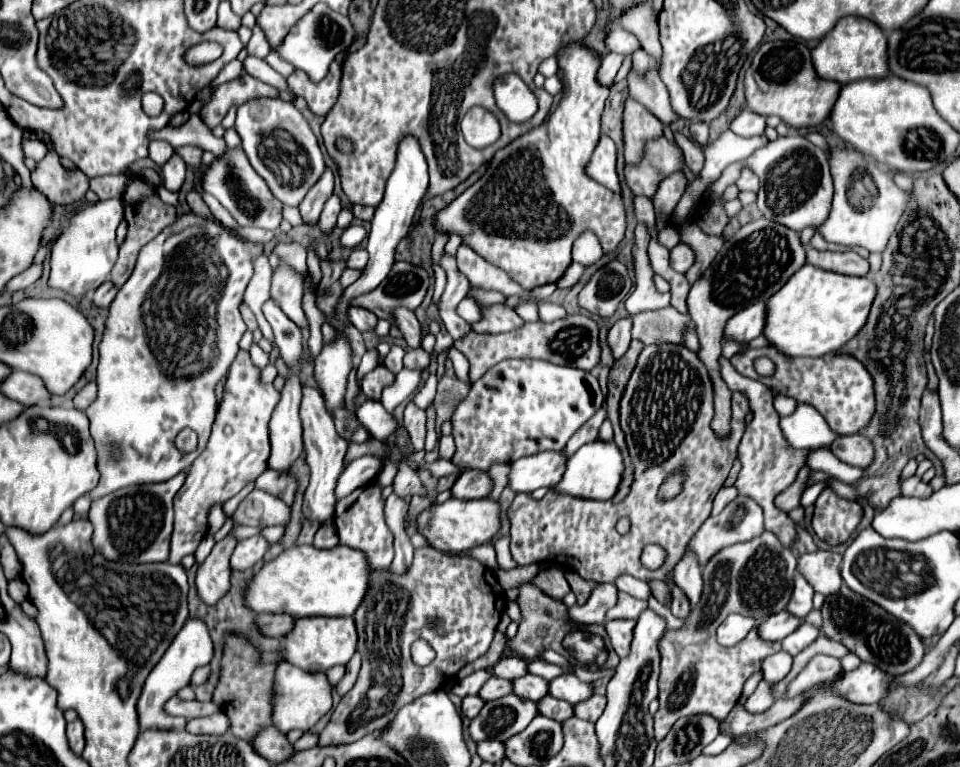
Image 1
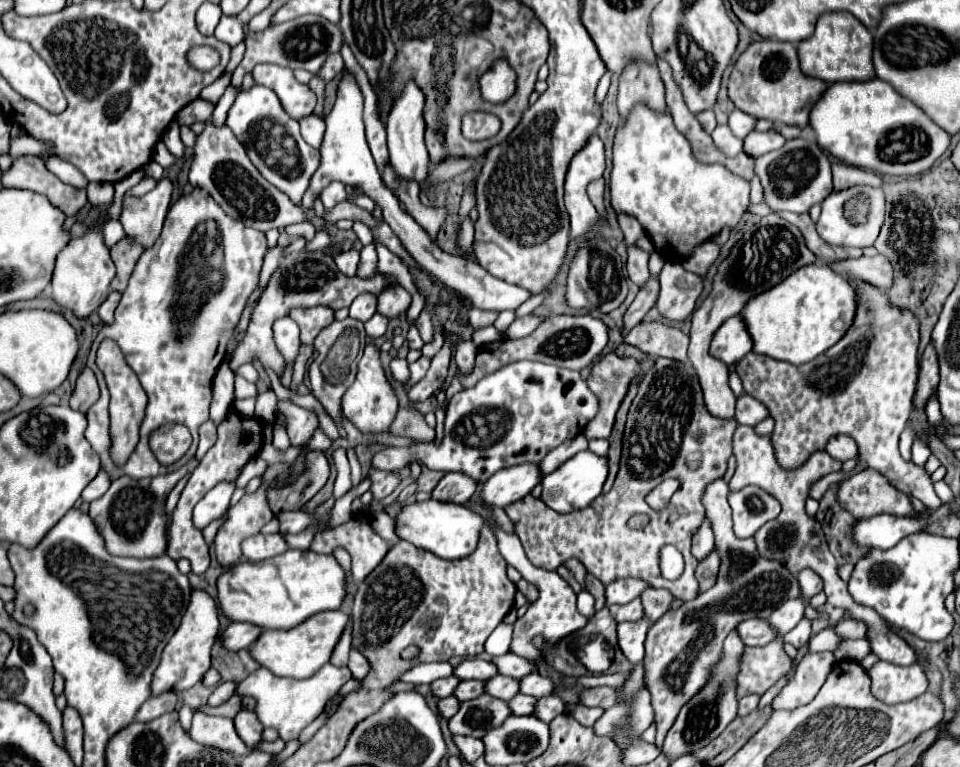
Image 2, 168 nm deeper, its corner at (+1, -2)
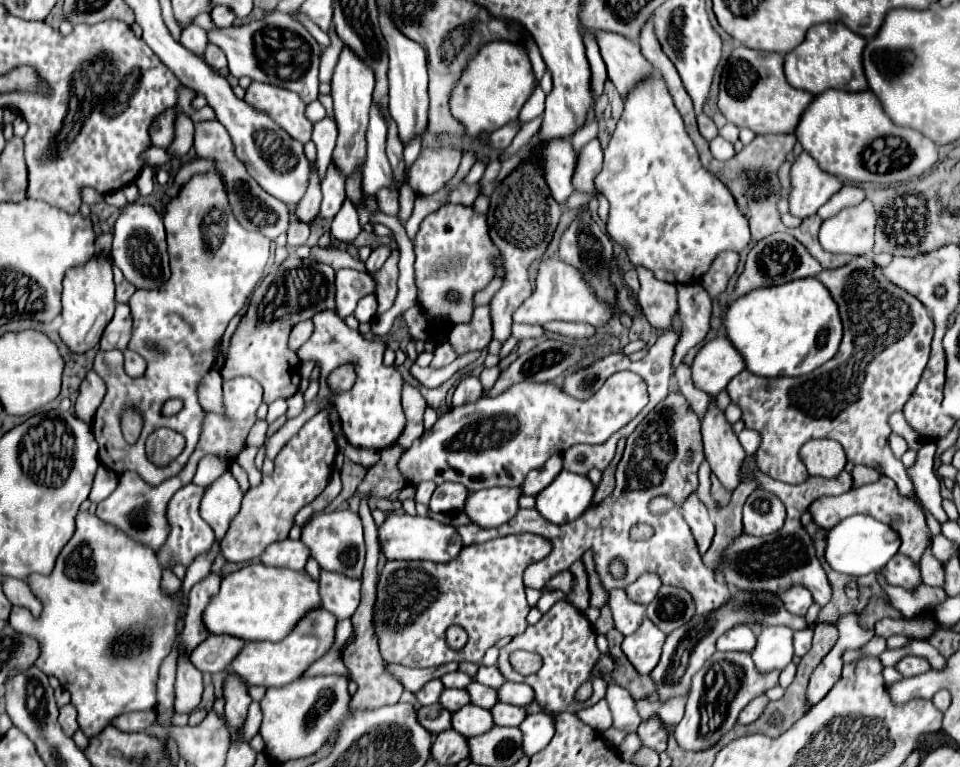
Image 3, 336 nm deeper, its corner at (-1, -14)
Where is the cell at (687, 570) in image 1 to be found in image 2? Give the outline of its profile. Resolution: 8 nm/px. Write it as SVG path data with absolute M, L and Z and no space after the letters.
M704 517L700 529L694 533L692 539L692 553L696 555L698 561L702 561L714 547L714 531L712 531L712 523L708 517Z

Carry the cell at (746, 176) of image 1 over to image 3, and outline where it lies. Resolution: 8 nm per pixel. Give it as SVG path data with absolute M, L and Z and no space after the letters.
M658 73L626 97L620 123L604 149L604 167L596 177L596 191L610 201L608 235L628 251L632 265L642 265L658 279L674 285L698 281L720 251L742 251L750 241L746 217L726 183L702 167L698 151L684 129L684 121Z

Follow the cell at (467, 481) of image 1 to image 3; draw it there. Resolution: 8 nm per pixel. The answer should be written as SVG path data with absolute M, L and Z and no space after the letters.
M442 483L436 487L430 499L430 511L432 513L450 513L450 511L462 511L464 499L468 497L468 489L460 483Z

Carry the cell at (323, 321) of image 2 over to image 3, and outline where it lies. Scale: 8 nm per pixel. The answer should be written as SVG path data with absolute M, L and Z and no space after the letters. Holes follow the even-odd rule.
M320 311L314 315L312 321L314 321L314 335L308 339L308 343L304 343L296 351L296 355L302 363L314 361L316 365L320 365L320 393L310 405L306 405L304 413L300 413L298 417L302 421L308 421L310 417L314 417L322 409L320 403L334 399L334 405L338 407L342 431L344 431L350 445L364 447L364 449L376 449L376 451L382 451L382 449L394 445L398 435L404 429L404 423L406 423L406 417L402 411L404 381L402 381L400 371L394 365L384 367L382 355L384 355L386 345L380 339L364 339L358 331L348 329L346 323L334 311ZM346 361L356 363L358 379L354 383L352 391L332 395L330 389L326 387L326 377L332 369L336 369L338 365L342 365Z

